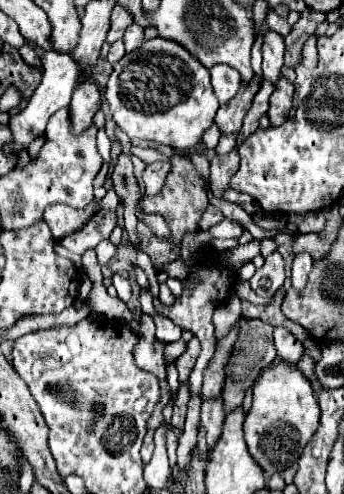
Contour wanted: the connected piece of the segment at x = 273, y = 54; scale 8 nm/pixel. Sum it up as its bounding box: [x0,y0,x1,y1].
[263,30,283,82]

